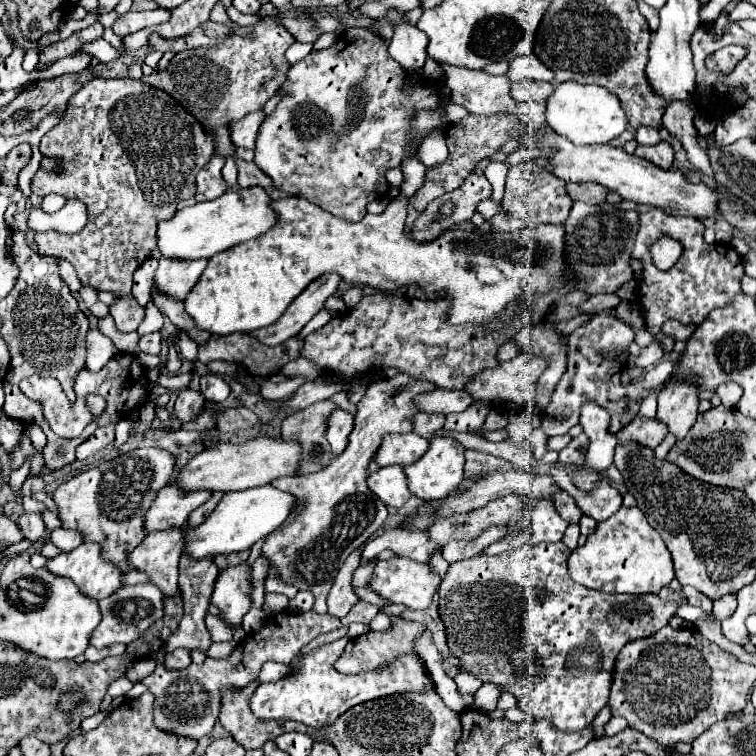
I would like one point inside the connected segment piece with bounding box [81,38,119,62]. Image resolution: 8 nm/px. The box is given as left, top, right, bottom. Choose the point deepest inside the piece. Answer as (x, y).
(103, 50)

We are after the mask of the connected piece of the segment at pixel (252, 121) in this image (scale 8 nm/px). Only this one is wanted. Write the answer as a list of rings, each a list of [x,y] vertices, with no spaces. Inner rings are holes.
[[[255,112],[247,118],[243,118],[241,122],[235,122],[231,126],[231,138],[237,146],[241,148],[255,148],[255,138],[257,138],[257,130],[261,126],[261,122],[265,120],[263,112]]]

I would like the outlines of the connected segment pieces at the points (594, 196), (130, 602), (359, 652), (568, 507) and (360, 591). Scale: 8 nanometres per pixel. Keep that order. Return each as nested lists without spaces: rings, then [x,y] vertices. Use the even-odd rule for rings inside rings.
[[[567,184],[567,194],[571,194],[571,200],[581,200],[585,204],[603,204],[607,196],[607,188],[599,184]]]
[[[135,584],[135,586],[121,586],[115,594],[99,600],[101,610],[101,624],[91,634],[91,646],[105,648],[111,644],[129,644],[137,640],[155,620],[163,616],[163,594],[151,584]]]
[[[390,616],[393,628],[387,632],[371,631],[367,634],[349,640],[349,644],[343,650],[343,656],[335,662],[335,670],[341,674],[359,674],[359,672],[367,672],[367,670],[377,670],[383,666],[389,666],[391,662],[395,662],[397,658],[401,658],[403,654],[415,654],[415,638],[425,632],[425,626],[419,622],[409,622],[409,620],[401,620],[397,616]]]
[[[561,490],[559,494],[555,494],[553,504],[555,504],[555,508],[557,508],[557,512],[559,512],[559,516],[563,520],[567,520],[567,522],[579,522],[581,510],[575,506],[575,500],[567,492]]]
[[[363,586],[363,588],[355,588],[355,592],[357,592],[357,595],[361,600],[374,604],[378,607],[383,607],[387,604],[390,604],[389,601],[379,596],[379,594],[375,594],[373,590],[369,590],[367,586]]]

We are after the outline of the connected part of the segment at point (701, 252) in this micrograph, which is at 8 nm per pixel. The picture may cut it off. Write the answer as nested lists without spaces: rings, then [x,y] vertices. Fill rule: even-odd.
[[[641,208],[639,218],[645,222],[641,230],[637,232],[631,258],[637,258],[643,262],[643,284],[647,286],[647,294],[639,296],[639,308],[641,308],[641,316],[647,322],[647,330],[651,334],[659,334],[661,324],[671,318],[679,320],[685,326],[701,324],[713,308],[727,306],[731,298],[741,292],[741,278],[745,274],[741,256],[735,252],[733,246],[717,244],[717,242],[707,244],[703,240],[705,226],[701,220],[667,216],[659,208]],[[661,234],[673,236],[683,244],[683,254],[679,262],[667,272],[657,270],[651,264],[651,256],[649,256],[649,246]]]

